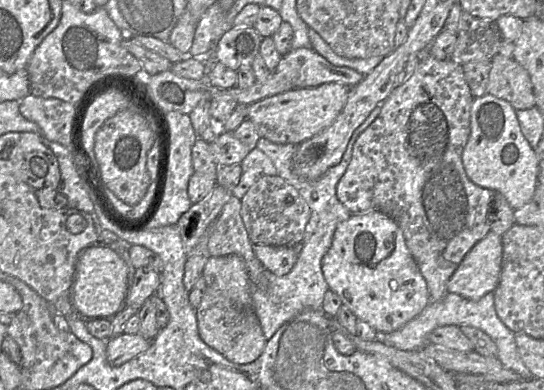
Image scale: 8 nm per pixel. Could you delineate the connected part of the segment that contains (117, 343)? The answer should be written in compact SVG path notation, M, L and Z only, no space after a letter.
M120 334L107 340L107 360L112 366L120 366L136 356L144 353L152 340L139 334Z

